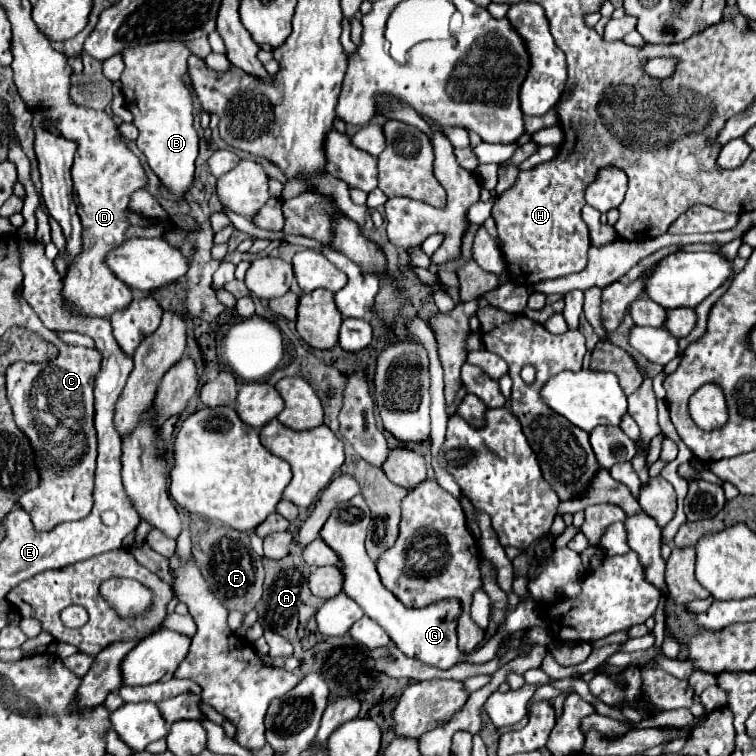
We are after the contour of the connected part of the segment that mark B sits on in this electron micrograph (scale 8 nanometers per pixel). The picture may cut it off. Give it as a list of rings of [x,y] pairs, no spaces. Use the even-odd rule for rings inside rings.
[[[152,42],[124,48],[122,92],[126,108],[134,116],[134,126],[140,130],[136,140],[150,168],[162,184],[174,194],[188,192],[194,180],[194,160],[198,156],[198,132],[192,118],[192,88],[186,82],[188,56],[192,52],[184,42]]]

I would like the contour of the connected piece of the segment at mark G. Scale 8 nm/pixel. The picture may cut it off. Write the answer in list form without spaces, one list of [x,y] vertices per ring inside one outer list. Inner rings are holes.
[[[358,494],[352,500],[344,502],[332,510],[320,536],[334,552],[338,552],[338,556],[342,560],[344,592],[360,604],[360,608],[364,610],[366,616],[376,620],[388,632],[392,642],[406,656],[416,658],[422,664],[428,664],[428,666],[434,666],[440,670],[450,670],[452,666],[456,666],[460,662],[482,664],[495,658],[500,642],[506,636],[514,634],[516,630],[548,625],[538,604],[520,602],[518,608],[506,618],[506,622],[487,640],[482,648],[470,654],[460,652],[456,646],[456,618],[460,616],[460,604],[456,600],[440,600],[440,602],[424,606],[424,608],[408,608],[408,606],[400,604],[400,600],[388,588],[384,588],[384,584],[380,582],[380,576],[376,572],[376,564],[368,558],[368,554],[364,550],[366,530],[368,530],[370,522],[372,522],[372,512],[368,512],[368,504],[366,504],[364,496]]]

